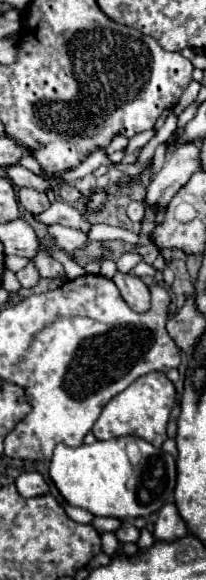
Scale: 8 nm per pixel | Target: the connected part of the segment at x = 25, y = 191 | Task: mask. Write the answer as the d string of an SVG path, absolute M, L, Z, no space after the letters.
M19 188L17 196L19 196L19 202L23 204L23 208L25 208L27 212L31 212L31 214L39 214L39 212L43 212L45 208L49 208L47 196L45 196L43 192L33 190L33 188Z

